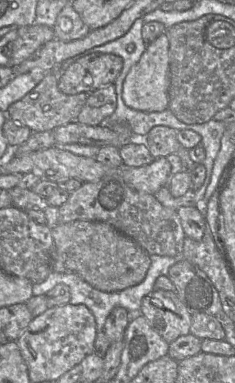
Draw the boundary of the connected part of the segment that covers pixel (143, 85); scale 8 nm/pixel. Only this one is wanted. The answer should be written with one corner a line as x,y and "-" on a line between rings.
165,32
146,46
140,60
128,72
123,83
122,98
131,109
146,113
162,112
168,109
169,85
169,39

